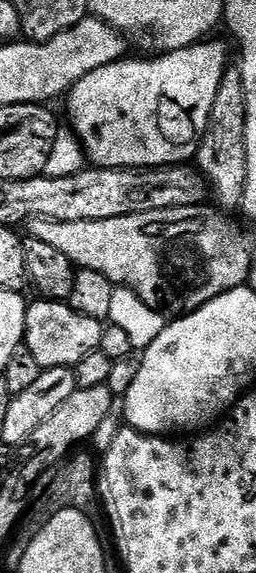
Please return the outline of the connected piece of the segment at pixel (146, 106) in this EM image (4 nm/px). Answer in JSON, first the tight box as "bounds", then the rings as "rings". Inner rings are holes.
{"bounds":[65,41,228,170],"rings":[[[210,41],[196,42],[192,46],[185,46],[179,50],[167,50],[154,56],[158,58],[127,57],[125,60],[108,64],[104,68],[96,68],[96,72],[88,72],[88,76],[84,76],[84,80],[77,82],[70,90],[65,102],[67,101],[66,110],[70,113],[70,122],[74,125],[73,137],[82,146],[85,157],[96,166],[124,168],[125,170],[139,170],[145,166],[176,166],[189,163],[197,155],[198,141],[202,139],[202,134],[206,131],[208,116],[212,112],[212,100],[216,100],[216,88],[220,88],[220,80],[228,69],[225,48],[218,42]]]}

